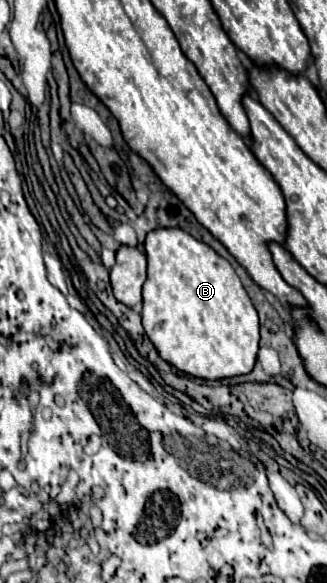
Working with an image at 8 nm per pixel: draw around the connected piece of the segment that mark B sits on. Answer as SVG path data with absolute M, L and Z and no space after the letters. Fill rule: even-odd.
M158 228L144 242L148 278L142 298L142 326L160 358L180 372L222 380L248 374L258 354L258 314L234 268L208 244L180 228Z

